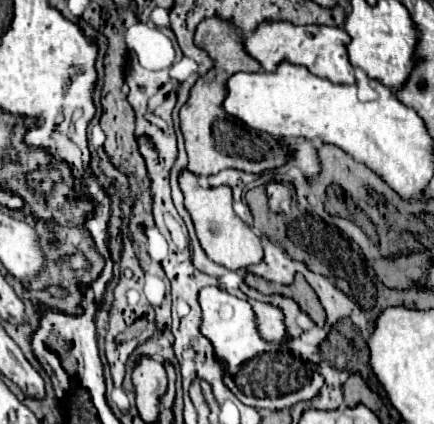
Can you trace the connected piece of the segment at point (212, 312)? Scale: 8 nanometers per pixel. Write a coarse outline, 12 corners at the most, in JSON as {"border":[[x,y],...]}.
{"border":[[200,290],[202,334],[242,374],[250,358],[278,350],[260,336],[248,300]]}

